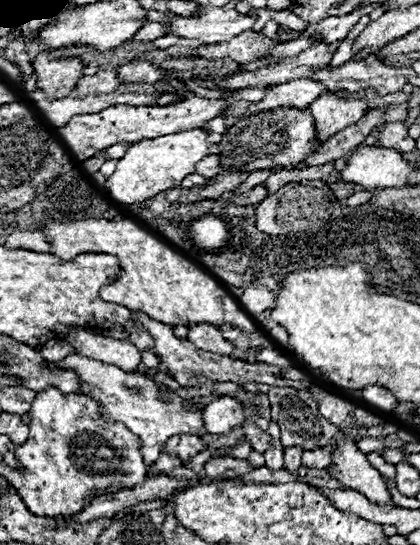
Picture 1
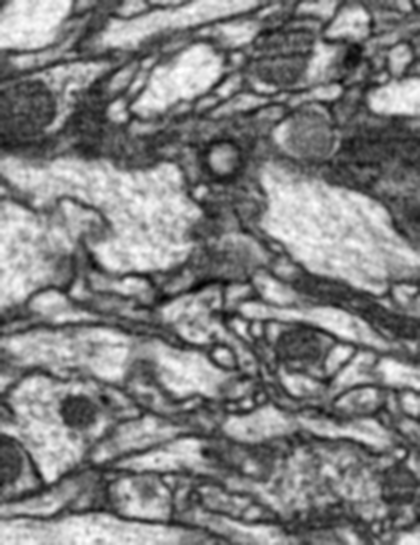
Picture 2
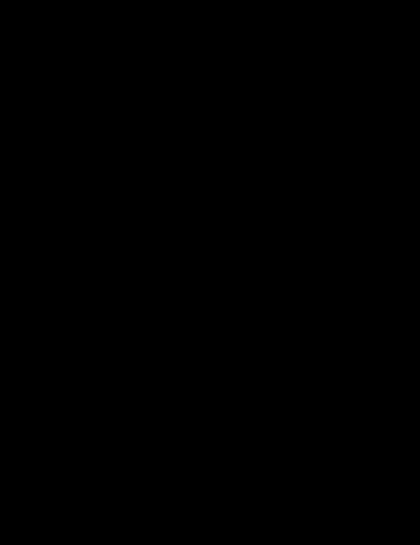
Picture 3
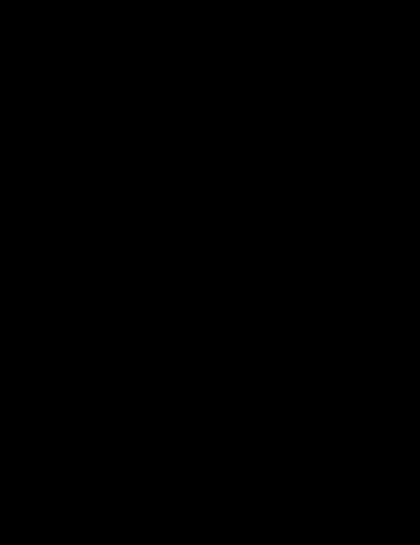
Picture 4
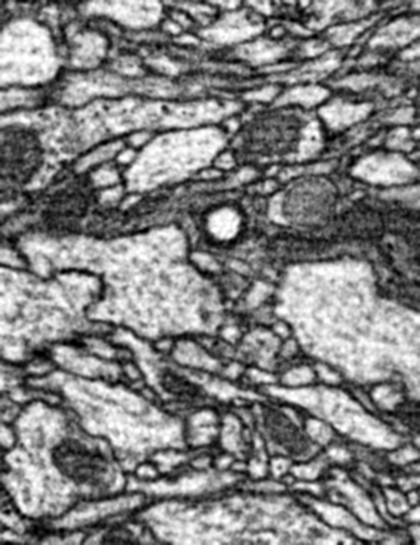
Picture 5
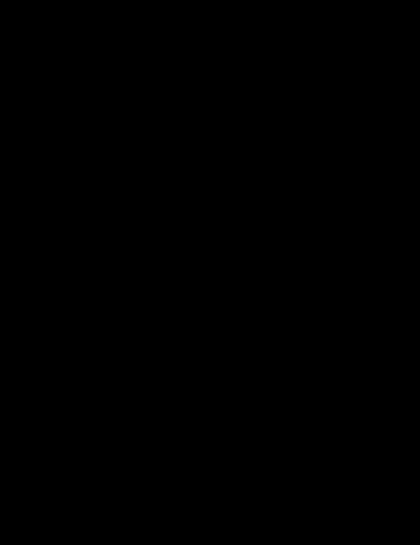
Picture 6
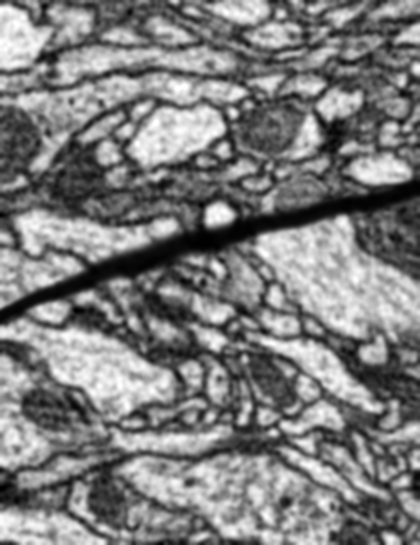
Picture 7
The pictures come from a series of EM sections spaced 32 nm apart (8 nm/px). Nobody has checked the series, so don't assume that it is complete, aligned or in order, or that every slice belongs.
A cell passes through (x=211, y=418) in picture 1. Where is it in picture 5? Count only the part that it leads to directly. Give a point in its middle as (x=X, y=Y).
(x=205, y=423)

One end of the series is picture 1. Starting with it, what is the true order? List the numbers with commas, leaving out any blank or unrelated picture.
1, 5, 7, 2

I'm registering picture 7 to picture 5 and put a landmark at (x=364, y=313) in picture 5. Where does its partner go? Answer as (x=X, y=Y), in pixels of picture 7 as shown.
(x=343, y=265)

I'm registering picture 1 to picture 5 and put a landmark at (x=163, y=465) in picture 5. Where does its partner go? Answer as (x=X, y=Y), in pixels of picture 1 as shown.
(x=187, y=451)

